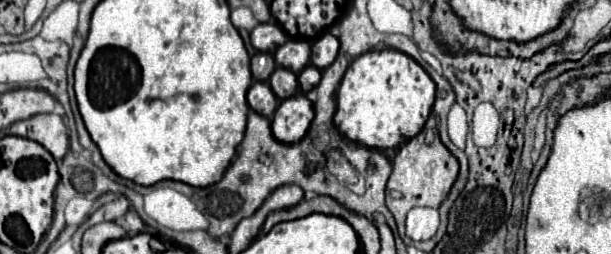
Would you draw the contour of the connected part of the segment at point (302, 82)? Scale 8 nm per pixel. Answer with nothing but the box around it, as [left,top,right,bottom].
[298,65,320,93]

